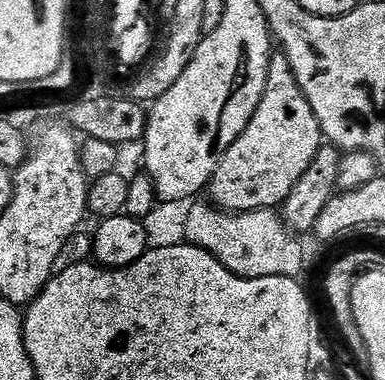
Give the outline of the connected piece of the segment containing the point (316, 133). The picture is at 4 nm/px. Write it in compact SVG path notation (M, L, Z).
M274 53L255 116L243 128L239 140L227 148L209 181L207 194L213 197L210 198L212 205L230 212L280 207L291 196L291 188L299 184L299 176L315 160L315 152L319 152L322 144L321 125L295 80L291 64L284 54Z

